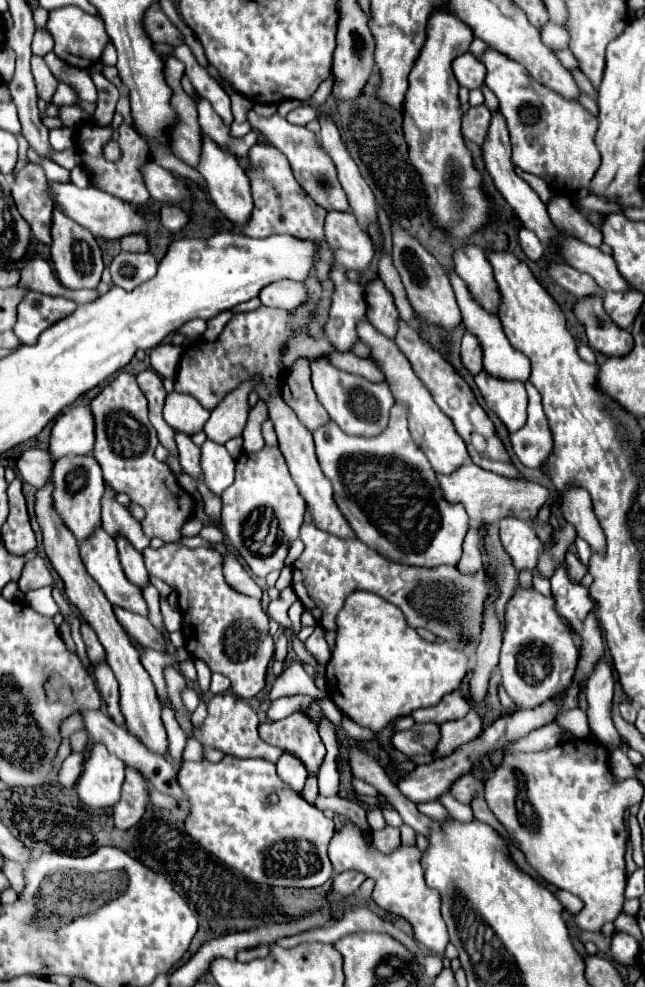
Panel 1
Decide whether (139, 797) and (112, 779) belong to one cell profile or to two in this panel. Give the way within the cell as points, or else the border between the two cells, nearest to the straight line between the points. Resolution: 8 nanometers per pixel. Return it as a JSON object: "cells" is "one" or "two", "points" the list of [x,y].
{"cells":"two","points":[[110,810],[117,804],[117,801],[119,801],[119,799],[121,798],[122,786],[125,782],[126,777],[126,767]]}

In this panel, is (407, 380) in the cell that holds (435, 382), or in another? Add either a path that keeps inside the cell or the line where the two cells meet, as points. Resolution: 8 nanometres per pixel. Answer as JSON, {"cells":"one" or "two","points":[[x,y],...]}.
{"cells":"two","points":[[395,340],[401,353],[409,360],[415,375],[421,379],[423,385],[430,391],[441,411],[453,422],[457,433]]}

